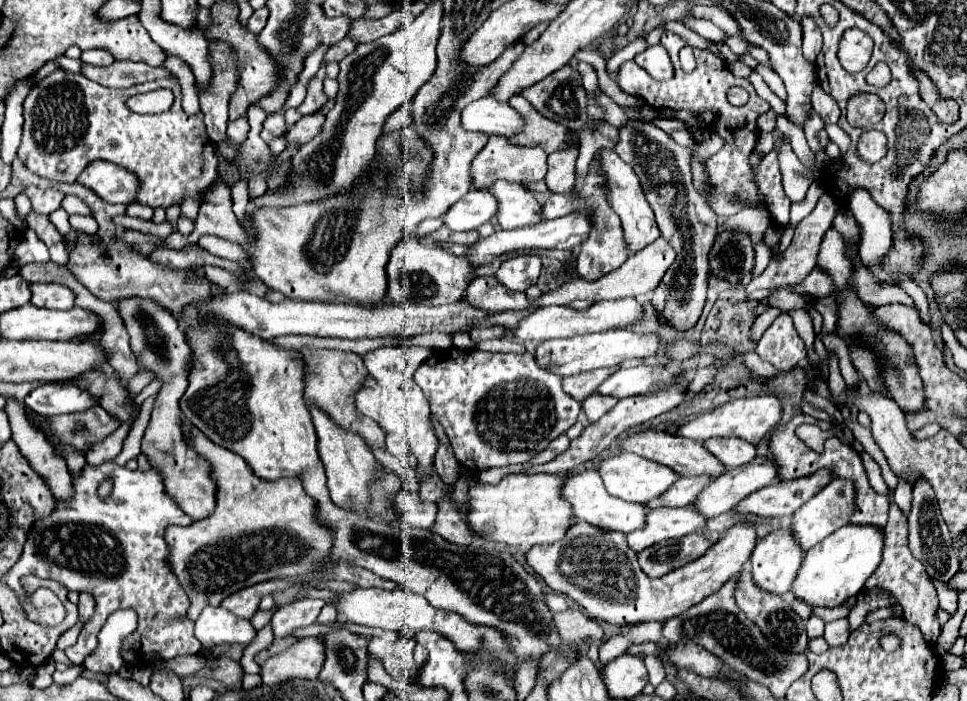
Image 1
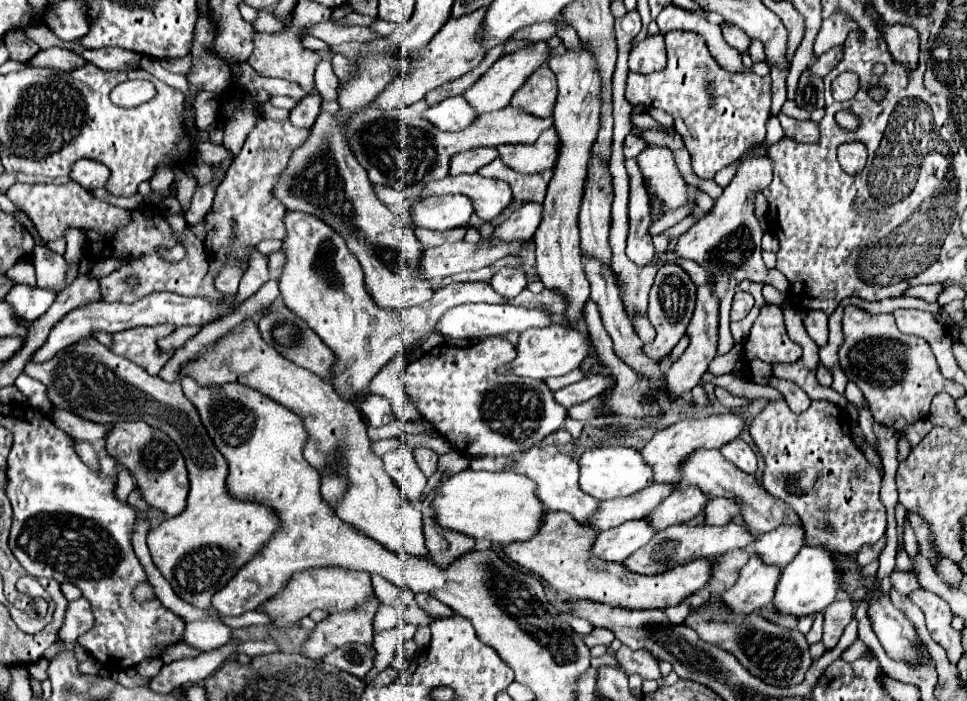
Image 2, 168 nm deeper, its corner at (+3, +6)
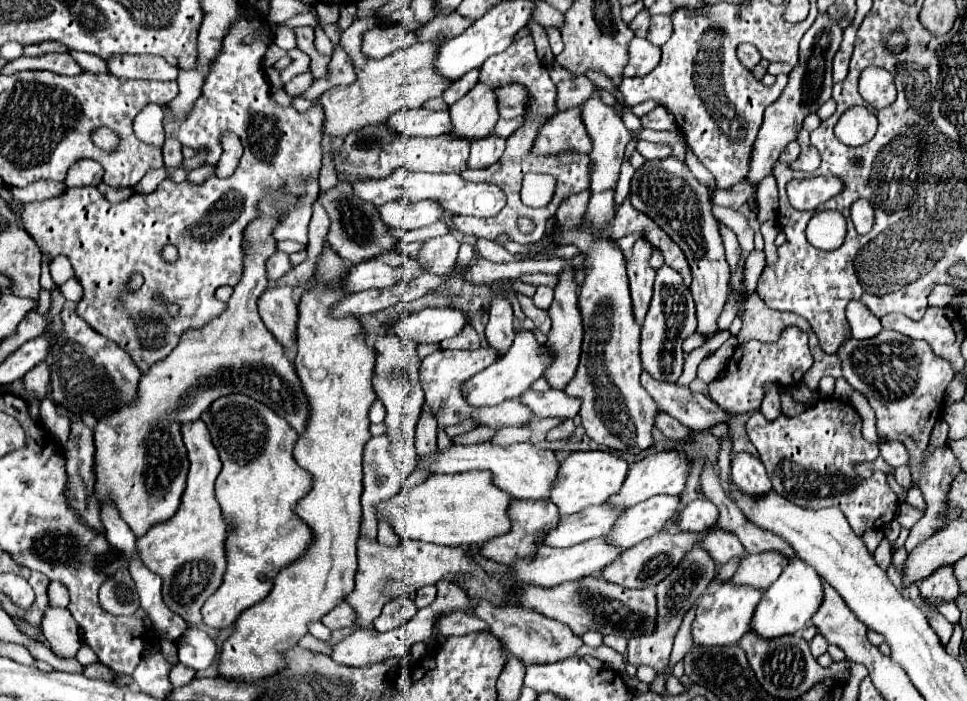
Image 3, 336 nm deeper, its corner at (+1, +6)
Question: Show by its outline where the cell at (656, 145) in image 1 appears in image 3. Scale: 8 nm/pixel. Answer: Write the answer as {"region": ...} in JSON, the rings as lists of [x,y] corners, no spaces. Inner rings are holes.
{"region":[[[664,264],[662,270],[656,272],[654,296],[642,324],[642,344],[640,344],[642,364],[654,378],[668,380],[668,382],[678,380],[684,364],[682,342],[696,330],[694,312],[696,310],[694,310],[694,298],[690,288],[684,284],[678,272],[674,272],[670,266]]]}

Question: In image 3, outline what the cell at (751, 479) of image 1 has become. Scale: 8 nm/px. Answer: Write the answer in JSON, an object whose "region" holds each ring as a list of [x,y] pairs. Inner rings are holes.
{"region":[[[658,494],[642,504],[628,508],[628,512],[614,524],[608,538],[622,548],[632,548],[634,544],[658,534],[666,522],[674,520],[680,510],[680,496]]]}

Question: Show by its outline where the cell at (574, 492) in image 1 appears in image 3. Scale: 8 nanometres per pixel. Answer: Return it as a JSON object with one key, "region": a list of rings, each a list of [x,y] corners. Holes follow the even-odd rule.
{"region":[[[482,442],[482,444],[474,444],[474,446],[452,446],[446,452],[436,452],[434,456],[420,460],[420,468],[430,468],[436,474],[488,470],[494,474],[496,484],[500,484],[502,490],[510,492],[510,496],[524,498],[524,500],[548,500],[550,490],[554,488],[554,482],[558,478],[560,462],[552,450],[536,448],[528,442],[512,444],[508,448],[500,448],[500,446]]]}

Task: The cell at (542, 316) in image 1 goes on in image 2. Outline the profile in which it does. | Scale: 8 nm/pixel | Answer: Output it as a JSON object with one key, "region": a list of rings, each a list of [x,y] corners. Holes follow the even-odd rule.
{"region":[[[462,304],[456,306],[440,320],[436,322],[434,332],[444,338],[466,338],[466,340],[482,340],[486,336],[498,336],[498,334],[510,334],[510,332],[522,332],[524,328],[544,328],[550,324],[550,316],[540,310],[526,310],[516,308],[512,304]]]}

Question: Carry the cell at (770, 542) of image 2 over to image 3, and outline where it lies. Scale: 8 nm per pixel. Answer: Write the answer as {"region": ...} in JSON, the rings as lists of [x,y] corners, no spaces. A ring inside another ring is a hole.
{"region":[[[762,552],[754,556],[744,556],[732,582],[750,584],[754,588],[768,588],[790,562],[782,552]]]}

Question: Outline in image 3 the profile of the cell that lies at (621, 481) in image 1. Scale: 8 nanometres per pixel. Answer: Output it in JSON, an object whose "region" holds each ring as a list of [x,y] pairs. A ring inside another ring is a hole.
{"region":[[[588,450],[588,452],[572,452],[562,464],[558,472],[558,480],[554,484],[554,490],[550,492],[550,500],[558,506],[560,514],[572,514],[580,512],[586,506],[602,504],[610,496],[618,494],[628,474],[628,462],[618,458],[616,454],[608,450]]]}

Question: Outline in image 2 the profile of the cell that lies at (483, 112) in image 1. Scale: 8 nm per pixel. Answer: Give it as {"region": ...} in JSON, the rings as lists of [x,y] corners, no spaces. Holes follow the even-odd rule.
{"region":[[[452,96],[448,100],[442,100],[440,104],[428,108],[422,118],[426,118],[430,124],[434,124],[440,130],[464,130],[476,114],[472,112],[472,106],[462,96]]]}

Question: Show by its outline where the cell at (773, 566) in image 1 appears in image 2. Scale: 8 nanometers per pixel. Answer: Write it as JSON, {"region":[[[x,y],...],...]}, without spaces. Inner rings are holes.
{"region":[[[750,556],[748,564],[740,570],[736,584],[716,596],[720,604],[736,614],[752,614],[770,606],[774,588],[780,580],[780,568],[764,564],[758,556]]]}

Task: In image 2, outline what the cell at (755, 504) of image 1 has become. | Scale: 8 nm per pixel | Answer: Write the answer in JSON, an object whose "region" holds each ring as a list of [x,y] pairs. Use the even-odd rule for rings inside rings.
{"region":[[[710,498],[704,510],[704,524],[708,526],[724,526],[728,522],[742,522],[740,508],[732,500]]]}

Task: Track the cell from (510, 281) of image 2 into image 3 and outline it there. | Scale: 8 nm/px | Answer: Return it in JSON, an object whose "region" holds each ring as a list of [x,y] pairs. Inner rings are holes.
{"region":[[[492,296],[490,300],[490,322],[486,326],[486,338],[492,348],[498,350],[498,354],[506,354],[506,348],[510,348],[514,340],[514,328],[512,328],[512,304],[508,296]]]}

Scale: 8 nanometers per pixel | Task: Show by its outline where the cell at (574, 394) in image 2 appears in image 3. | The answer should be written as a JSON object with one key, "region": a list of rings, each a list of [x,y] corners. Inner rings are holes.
{"region":[[[528,390],[520,396],[524,404],[538,416],[538,418],[550,418],[550,416],[562,416],[562,418],[574,418],[580,412],[580,398],[568,396],[564,390],[548,390],[548,392],[534,392]]]}

